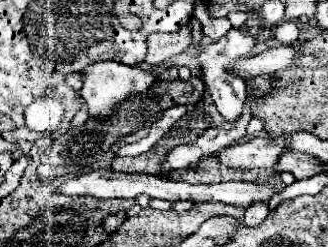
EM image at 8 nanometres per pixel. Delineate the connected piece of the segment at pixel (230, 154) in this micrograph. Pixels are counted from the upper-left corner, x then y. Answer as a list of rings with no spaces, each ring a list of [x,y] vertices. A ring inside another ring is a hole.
[[[255,137],[247,143],[235,143],[219,149],[215,153],[215,159],[223,163],[225,167],[241,167],[241,169],[253,169],[263,167],[269,169],[275,165],[277,157],[285,151],[283,137],[271,139],[271,137]]]

